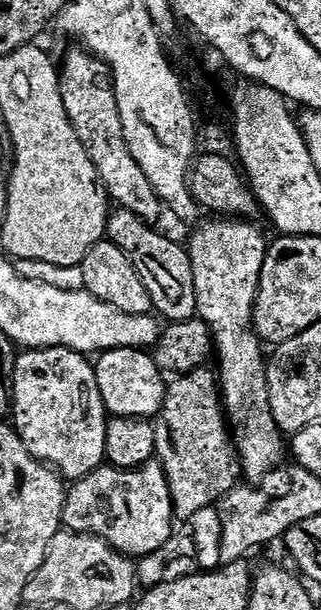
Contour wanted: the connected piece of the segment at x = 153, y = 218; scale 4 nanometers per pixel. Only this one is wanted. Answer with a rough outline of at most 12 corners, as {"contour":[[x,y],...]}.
{"contour":[[78,48],[63,108],[120,209],[157,224],[163,203],[123,136],[109,66]]}

